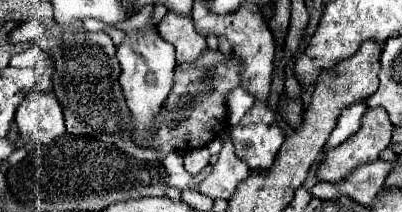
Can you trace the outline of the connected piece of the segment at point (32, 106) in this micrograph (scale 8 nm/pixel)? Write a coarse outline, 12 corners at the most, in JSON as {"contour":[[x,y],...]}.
{"contour":[[32,92],[16,124],[34,146],[64,132],[54,92]]}

